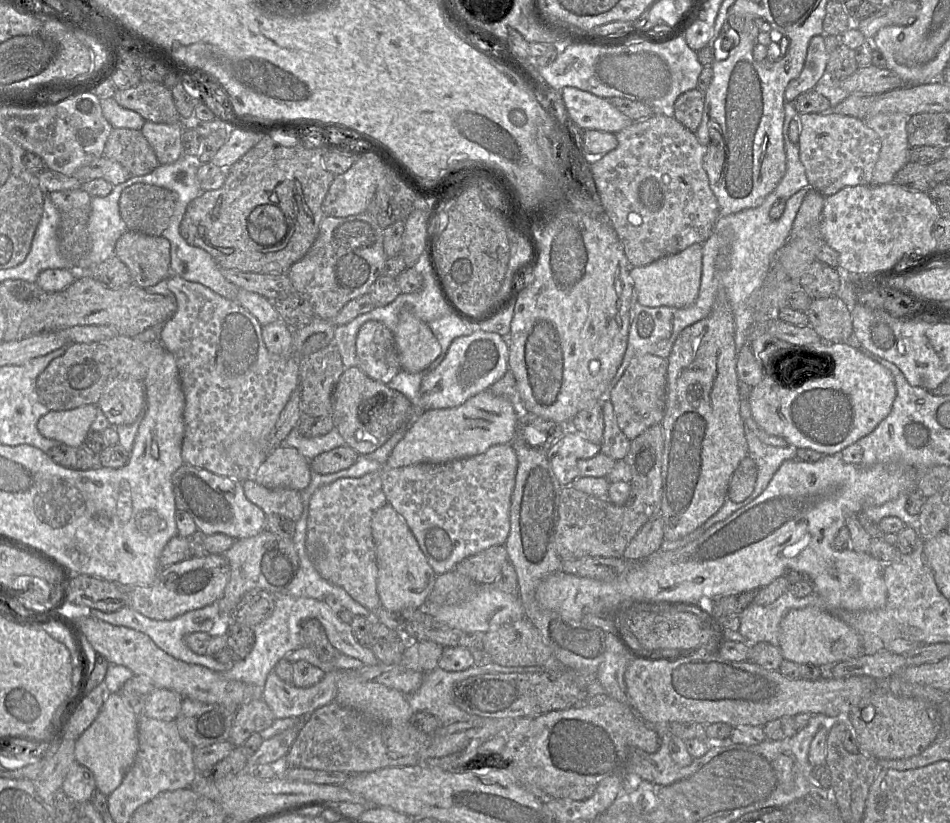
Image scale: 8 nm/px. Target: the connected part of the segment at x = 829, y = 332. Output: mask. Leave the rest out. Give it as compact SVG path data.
M839 296L812 299L806 314L809 326L827 343L861 347L853 334L851 307Z

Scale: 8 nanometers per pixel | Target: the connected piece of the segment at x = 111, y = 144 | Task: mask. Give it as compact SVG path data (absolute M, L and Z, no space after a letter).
M113 128L103 157L120 163L131 177L147 175L160 166L153 148L141 130Z

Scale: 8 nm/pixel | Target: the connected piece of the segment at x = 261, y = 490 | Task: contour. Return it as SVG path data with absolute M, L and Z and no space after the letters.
M248 479L242 483L247 499L263 510L266 515L277 514L296 522L304 506L300 491L289 488L267 488Z

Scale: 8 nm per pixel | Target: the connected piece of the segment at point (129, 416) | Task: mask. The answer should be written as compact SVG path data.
M116 380L105 389L97 406L111 426L131 425L145 412L143 381Z

